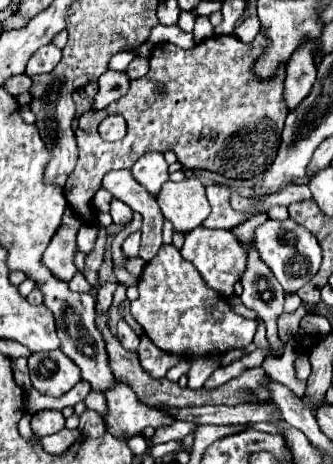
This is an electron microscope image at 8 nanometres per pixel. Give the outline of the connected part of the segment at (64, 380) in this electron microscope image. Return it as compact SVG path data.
M61 350L31 354L29 372L33 388L53 398L61 398L81 380L77 364L69 360Z

